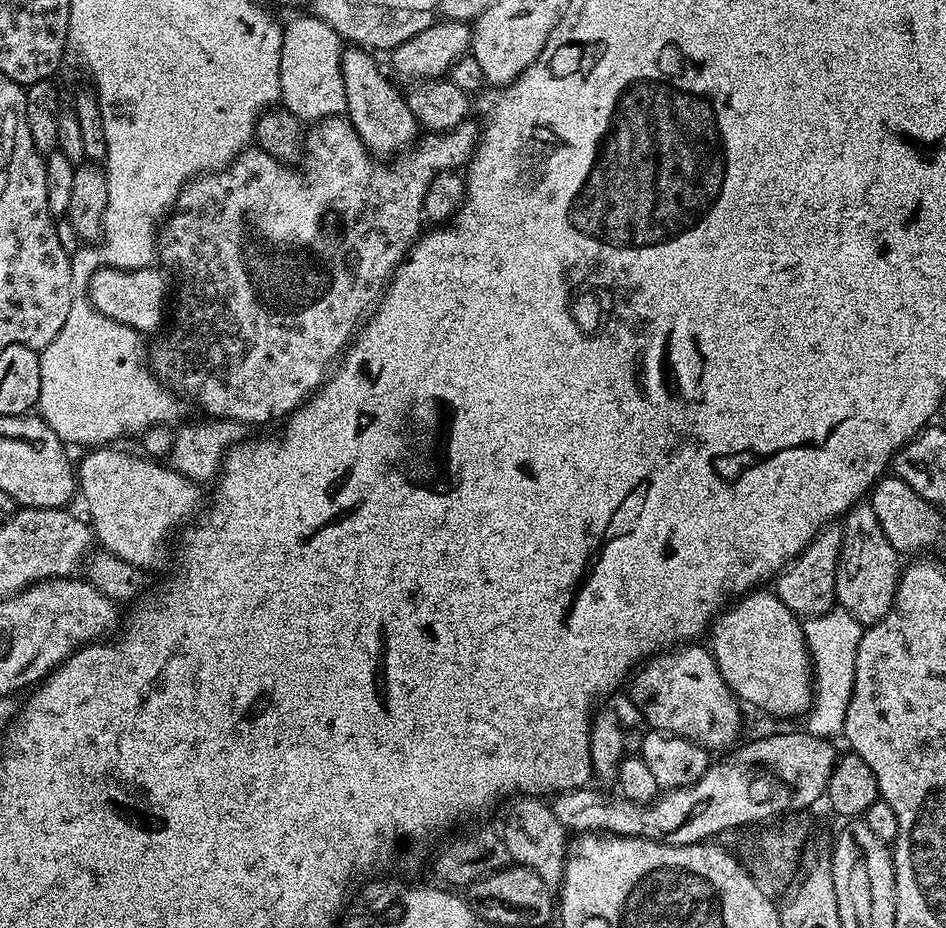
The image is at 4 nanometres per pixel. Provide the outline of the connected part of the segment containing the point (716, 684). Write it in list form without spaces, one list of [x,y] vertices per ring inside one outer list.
[[[689,642],[665,650],[637,667],[630,680],[632,704],[644,715],[649,729],[683,736],[685,740],[692,740],[709,750],[728,750],[741,739],[741,705],[726,686],[711,651],[700,646],[699,643]]]

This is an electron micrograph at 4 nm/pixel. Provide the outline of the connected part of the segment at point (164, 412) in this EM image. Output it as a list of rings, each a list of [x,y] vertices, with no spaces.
[[[73,279],[72,295],[66,323],[62,325],[62,330],[58,330],[58,334],[54,334],[54,342],[47,344],[40,352],[40,419],[46,421],[50,430],[54,430],[54,434],[58,434],[58,438],[68,446],[108,446],[120,442],[116,440],[123,436],[139,437],[155,424],[171,425],[172,420],[180,416],[181,401],[153,376],[146,359],[146,344],[140,341],[143,340],[141,333],[134,331],[129,324],[114,322],[114,318],[106,318],[106,314],[97,312],[88,297],[87,279]]]

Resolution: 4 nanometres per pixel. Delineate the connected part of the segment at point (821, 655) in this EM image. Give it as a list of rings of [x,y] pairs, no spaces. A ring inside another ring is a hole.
[[[839,606],[831,608],[824,616],[813,616],[803,621],[804,637],[808,643],[808,650],[812,658],[814,673],[814,695],[812,706],[806,713],[806,730],[812,736],[836,738],[843,733],[846,722],[846,706],[850,706],[850,698],[854,690],[854,662],[858,658],[858,642],[862,638],[864,628],[845,608]]]

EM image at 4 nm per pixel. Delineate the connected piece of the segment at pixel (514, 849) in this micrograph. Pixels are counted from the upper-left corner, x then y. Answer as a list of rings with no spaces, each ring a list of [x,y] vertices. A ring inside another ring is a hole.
[[[517,795],[509,804],[512,805],[504,812],[502,839],[509,850],[511,863],[534,870],[534,874],[542,878],[548,889],[559,889],[560,883],[564,881],[564,863],[568,857],[570,832],[558,822],[552,812],[551,803],[539,797]]]

